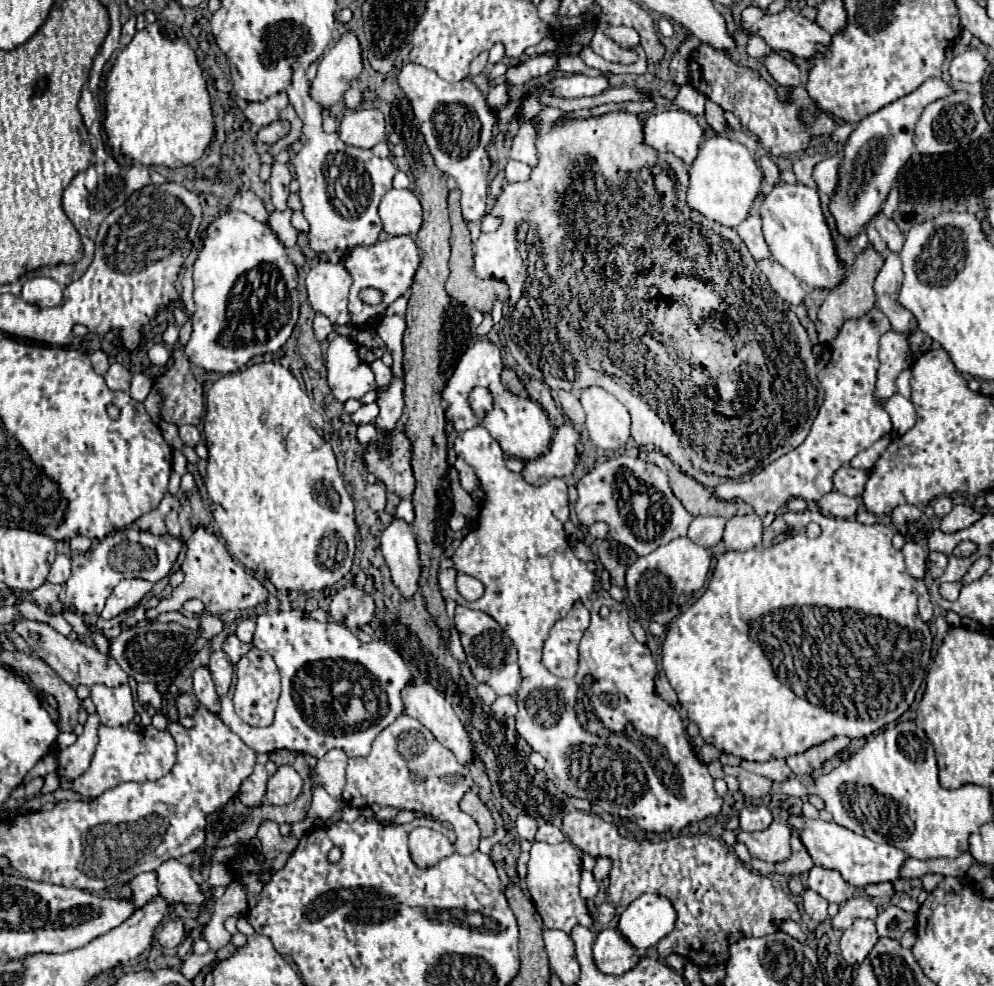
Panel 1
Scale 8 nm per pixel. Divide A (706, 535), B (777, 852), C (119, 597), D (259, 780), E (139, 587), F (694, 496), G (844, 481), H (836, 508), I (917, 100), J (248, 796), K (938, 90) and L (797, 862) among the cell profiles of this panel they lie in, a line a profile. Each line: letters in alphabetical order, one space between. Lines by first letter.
A
B
C E
D J
F
G
H
I K
L

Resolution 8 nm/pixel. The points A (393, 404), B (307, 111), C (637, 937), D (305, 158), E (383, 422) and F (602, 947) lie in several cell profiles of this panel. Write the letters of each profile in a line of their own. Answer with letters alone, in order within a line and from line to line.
A E
B D
C
F

